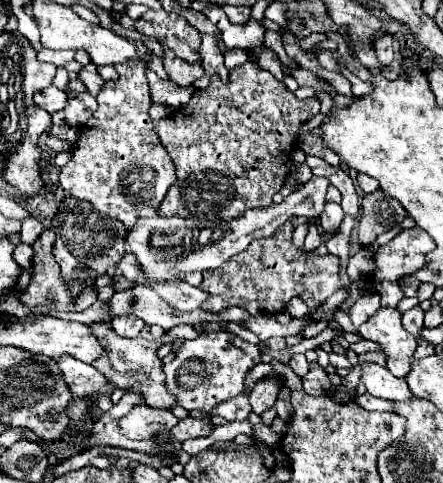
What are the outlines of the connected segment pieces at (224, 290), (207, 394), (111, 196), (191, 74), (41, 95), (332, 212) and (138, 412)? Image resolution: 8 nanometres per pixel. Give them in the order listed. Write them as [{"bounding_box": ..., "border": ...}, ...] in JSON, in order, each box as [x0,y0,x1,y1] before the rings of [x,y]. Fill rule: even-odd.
[{"bounding_box":[202,222,342,314],"border":[[[286,222],[274,236],[252,242],[248,250],[232,256],[224,266],[206,272],[202,288],[210,292],[210,298],[204,308],[220,312],[228,306],[240,306],[250,314],[276,314],[286,310],[292,296],[300,296],[310,310],[320,308],[342,286],[340,260],[332,254],[316,256],[304,248],[296,248],[292,244],[292,232],[294,226]]]},{"bounding_box":[164,330,260,412],"border":[[[226,330],[202,334],[196,340],[186,340],[176,358],[164,364],[168,392],[176,398],[178,406],[186,410],[210,412],[218,402],[230,400],[244,390],[244,376],[258,362],[260,350],[256,344],[250,344]]]},{"bounding_box":[60,62,176,228],"border":[[[126,62],[114,68],[120,74],[120,78],[116,82],[106,82],[100,94],[96,96],[98,110],[92,114],[92,118],[84,126],[80,126],[80,138],[72,146],[72,160],[60,170],[60,186],[70,196],[90,202],[96,210],[132,228],[138,218],[156,214],[156,208],[160,206],[168,188],[176,182],[176,168],[172,160],[168,158],[168,152],[160,144],[158,136],[154,134],[152,118],[148,116],[152,98],[150,98],[148,80],[144,76],[146,66],[140,66],[140,62],[134,62],[134,64]]]},{"bounding_box":[162,42,204,86],"border":[[[162,42],[162,50],[164,50],[164,58],[162,58],[164,68],[166,68],[170,80],[176,82],[178,86],[192,86],[204,74],[204,68],[200,66],[200,62],[196,62],[196,64],[184,62],[176,54],[172,54],[172,50],[168,50],[164,46],[164,42]]]},{"bounding_box":[34,86,68,114],"border":[[[48,86],[48,88],[34,94],[34,102],[36,102],[36,106],[40,106],[46,112],[54,114],[54,112],[58,112],[58,110],[62,110],[66,106],[68,96],[66,96],[64,90],[60,90],[56,86]]]},{"bounding_box":[320,202,344,234],"border":[[[326,202],[324,206],[324,212],[320,214],[320,226],[324,232],[332,234],[340,228],[340,222],[344,218],[344,212],[342,212],[342,206],[340,204],[334,204],[334,202]]]},{"bounding_box":[120,404,178,440],"border":[[[138,404],[120,418],[120,432],[130,440],[152,438],[154,434],[170,431],[178,418],[168,410],[152,410],[152,406]]]}]

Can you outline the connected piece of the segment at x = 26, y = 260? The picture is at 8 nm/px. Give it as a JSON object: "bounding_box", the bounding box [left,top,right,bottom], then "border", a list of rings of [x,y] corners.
{"bounding_box":[12,244,32,268],"border":[[[18,244],[12,256],[14,256],[14,260],[20,268],[30,268],[32,266],[32,262],[30,262],[32,260],[32,248],[28,244]]]}

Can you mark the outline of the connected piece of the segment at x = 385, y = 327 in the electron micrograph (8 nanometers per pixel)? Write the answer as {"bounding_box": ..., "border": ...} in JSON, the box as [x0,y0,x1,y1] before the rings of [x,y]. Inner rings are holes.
{"bounding_box":[358,306,418,378],"border":[[[390,306],[378,308],[378,312],[370,316],[358,328],[358,332],[366,340],[374,340],[382,344],[388,358],[388,370],[394,376],[404,378],[410,370],[410,358],[418,344],[416,344],[416,338],[404,330],[400,316],[402,314],[396,308],[390,308]]]}

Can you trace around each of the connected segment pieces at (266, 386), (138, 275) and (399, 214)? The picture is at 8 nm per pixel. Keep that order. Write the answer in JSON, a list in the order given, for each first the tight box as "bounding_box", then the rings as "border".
[{"bounding_box":[249,375,283,415],"border":[[[278,375],[264,378],[257,382],[253,388],[249,402],[252,411],[261,415],[265,410],[274,406],[283,381]]]},{"bounding_box":[116,254,150,286],"border":[[[124,254],[124,258],[116,264],[116,270],[118,270],[128,282],[150,286],[148,280],[144,278],[144,274],[140,272],[140,266],[138,266],[138,262],[136,262],[136,258],[134,258],[132,254]]]},{"bounding_box":[358,190,406,246],"border":[[[376,190],[372,194],[364,194],[362,198],[362,218],[358,224],[358,240],[362,246],[370,246],[376,242],[376,238],[398,226],[406,216],[406,210],[402,204],[382,190]]]}]

